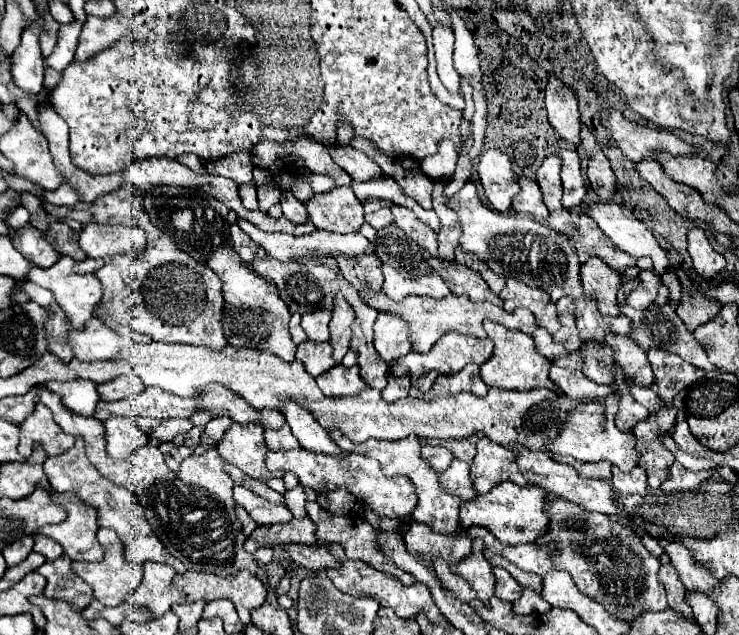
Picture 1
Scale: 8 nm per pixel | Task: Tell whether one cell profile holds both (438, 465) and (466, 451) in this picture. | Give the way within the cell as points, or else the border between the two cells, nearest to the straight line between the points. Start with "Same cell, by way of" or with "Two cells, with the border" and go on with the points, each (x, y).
Two cells, with the border (423, 442), (430, 443), (432, 446), (445, 446), (446, 448), (448, 448), (448, 450), (452, 451), (453, 457), (455, 457), (455, 459)

